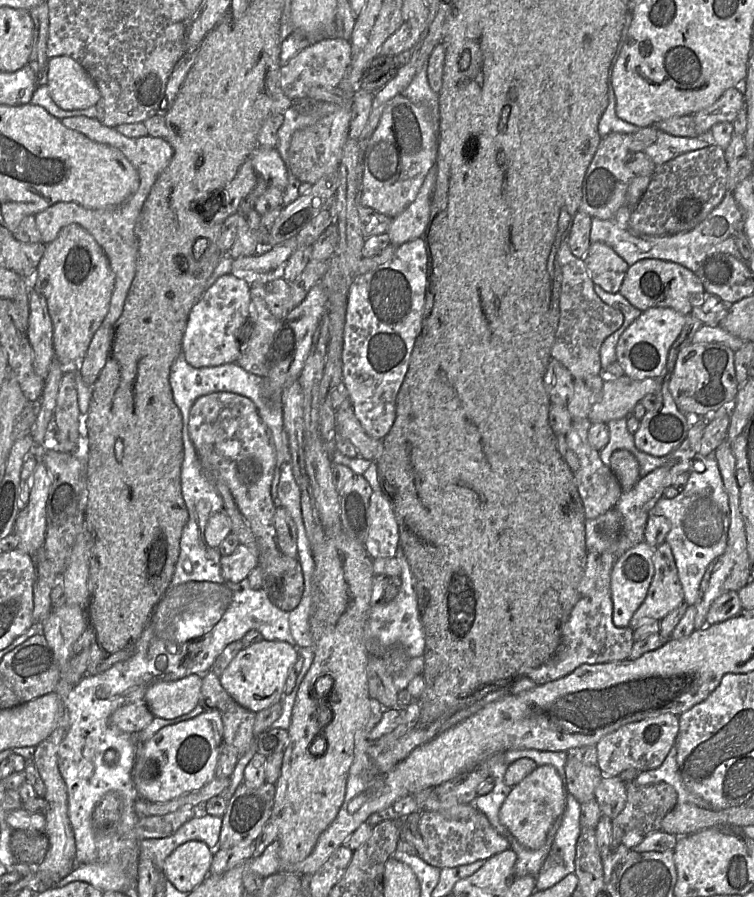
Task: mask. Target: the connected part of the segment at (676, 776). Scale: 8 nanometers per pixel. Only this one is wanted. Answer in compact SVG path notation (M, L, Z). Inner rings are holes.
M674 745L663 763L650 770L641 771L635 782L640 785L650 785L659 782L670 784L677 793L677 802L693 803L701 808L710 809L710 804L698 795L691 793L685 786L677 764L677 747Z

